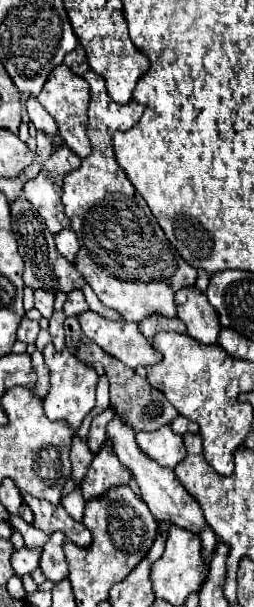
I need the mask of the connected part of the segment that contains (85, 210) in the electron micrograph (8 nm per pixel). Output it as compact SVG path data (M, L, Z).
M95 71L83 75L83 79L91 87L87 137L93 151L83 159L79 169L67 173L61 195L65 215L71 219L71 229L81 243L75 267L93 287L99 301L115 309L125 321L139 323L151 313L175 317L173 297L181 287L195 285L197 271L173 249L163 229L149 213L145 199L115 161L111 139L115 131L131 129L141 119L145 107L133 99L125 105L111 101L103 77Z

